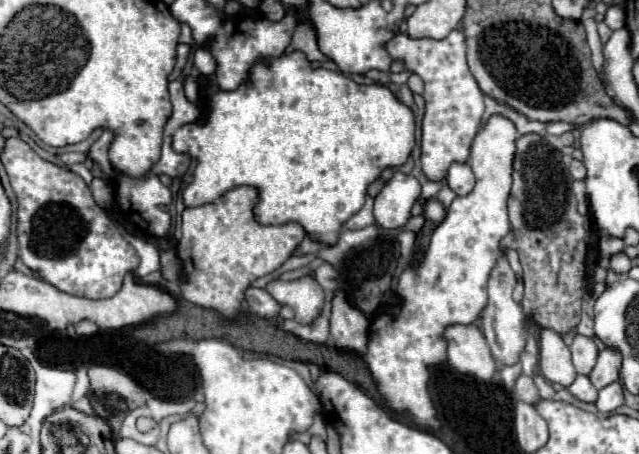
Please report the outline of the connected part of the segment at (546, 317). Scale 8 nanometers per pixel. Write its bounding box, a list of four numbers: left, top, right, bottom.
[509,134,585,334]

